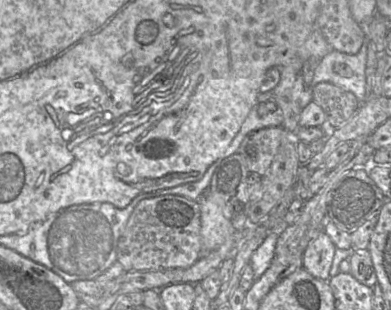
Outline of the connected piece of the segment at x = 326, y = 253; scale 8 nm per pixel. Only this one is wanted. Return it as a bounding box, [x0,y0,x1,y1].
[302,231,336,279]

